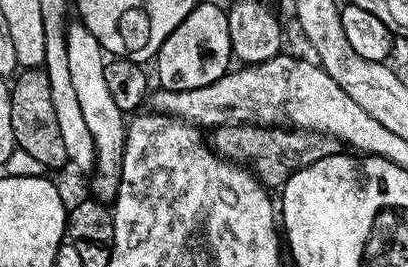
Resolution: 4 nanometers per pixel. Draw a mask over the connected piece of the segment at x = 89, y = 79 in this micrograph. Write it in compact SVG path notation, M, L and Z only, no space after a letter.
M80 20L66 25L65 39L67 40L67 68L71 71L71 84L75 88L75 97L79 99L83 120L87 123L88 131L91 132L91 140L95 140L97 161L89 186L93 189L92 197L96 201L109 204L116 199L121 179L127 118L123 111L115 105L115 100L111 97L110 90L107 89L107 79L103 77L103 68L107 58L101 49L99 40L95 40L95 36L91 36L89 29Z

